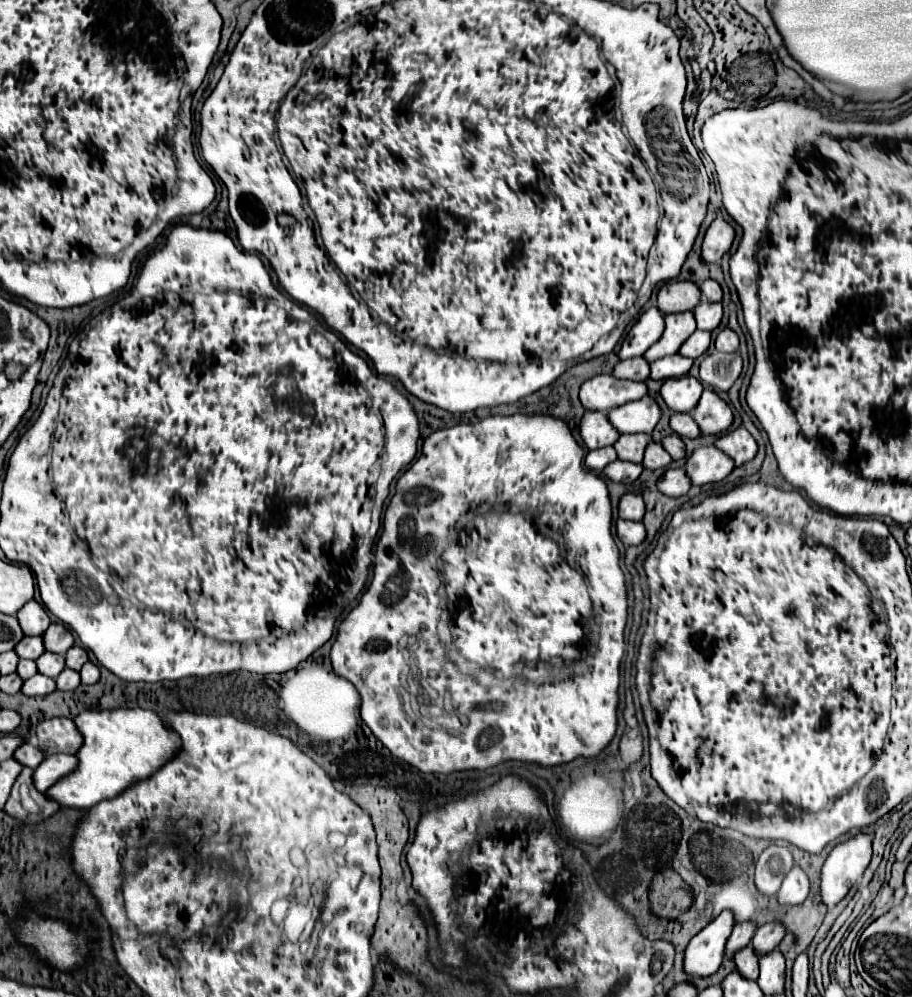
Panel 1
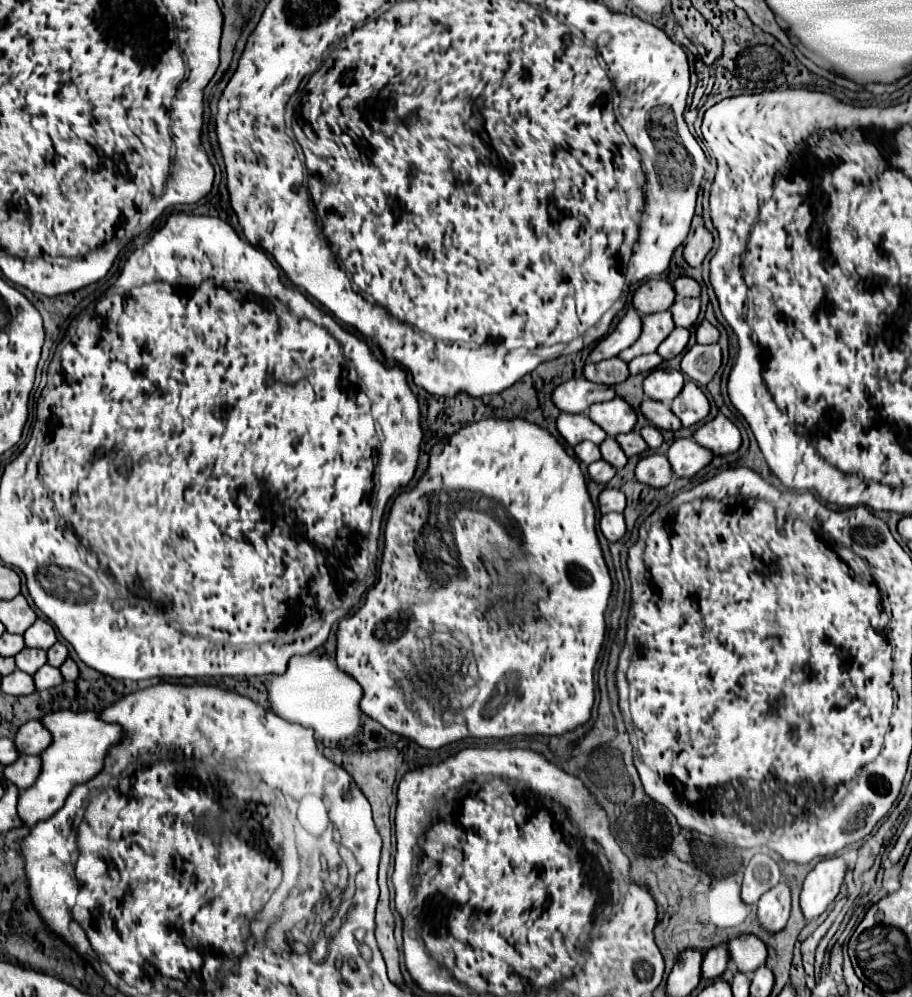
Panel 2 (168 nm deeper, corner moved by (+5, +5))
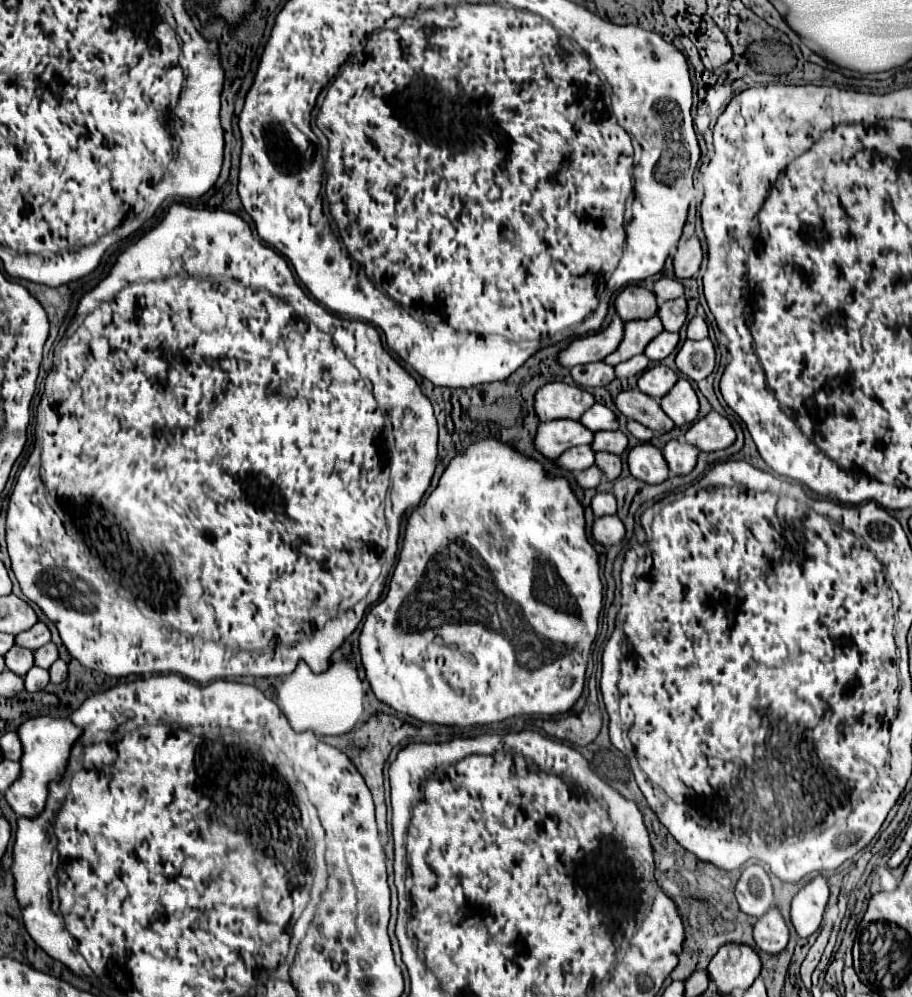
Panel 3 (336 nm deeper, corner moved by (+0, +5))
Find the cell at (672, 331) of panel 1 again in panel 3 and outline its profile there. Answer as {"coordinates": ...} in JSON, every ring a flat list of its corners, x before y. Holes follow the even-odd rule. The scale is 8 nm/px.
{"coordinates":[[651,317,645,321,627,321,625,323,625,339,621,339,621,345,605,357,603,363,607,365,617,365,621,361,627,361,647,347,651,339,655,339,663,331,659,317]]}

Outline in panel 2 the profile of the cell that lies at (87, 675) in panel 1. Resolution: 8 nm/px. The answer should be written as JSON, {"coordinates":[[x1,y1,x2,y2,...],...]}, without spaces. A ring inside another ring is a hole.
{"coordinates":[[66,659,64,665,60,667,60,671,62,671,66,681,76,681,80,677,80,671,78,671,78,665,76,665,74,659]]}

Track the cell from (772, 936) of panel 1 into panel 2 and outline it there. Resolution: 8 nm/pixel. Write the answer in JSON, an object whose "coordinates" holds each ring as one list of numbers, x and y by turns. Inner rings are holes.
{"coordinates":[[744,933,728,943,730,957,736,963,736,969,742,973,752,973,766,963,766,945,758,935]]}

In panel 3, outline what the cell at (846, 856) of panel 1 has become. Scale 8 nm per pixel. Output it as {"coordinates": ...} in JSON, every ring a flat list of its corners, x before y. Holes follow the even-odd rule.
{"coordinates":[[823,875,811,879,791,901,791,925,795,927,797,937,807,939,813,935,823,917,823,909,829,899,829,885]]}

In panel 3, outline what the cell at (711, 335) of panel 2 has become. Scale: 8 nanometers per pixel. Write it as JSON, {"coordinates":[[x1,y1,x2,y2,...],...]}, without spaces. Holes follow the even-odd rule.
{"coordinates":[[693,317,687,325,687,339,705,339,707,337,707,323,703,317]]}

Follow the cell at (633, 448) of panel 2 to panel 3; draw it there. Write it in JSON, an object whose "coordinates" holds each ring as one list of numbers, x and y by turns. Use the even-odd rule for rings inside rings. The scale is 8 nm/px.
{"coordinates":[[601,431,593,435,591,449,597,451,607,451,607,453,617,453,621,455,627,449,627,437,621,431]]}

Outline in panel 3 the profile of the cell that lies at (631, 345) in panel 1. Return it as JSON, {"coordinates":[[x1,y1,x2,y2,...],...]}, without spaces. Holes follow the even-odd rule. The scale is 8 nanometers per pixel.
{"coordinates":[[613,317,607,329,597,331,593,335,583,335,571,339,571,343,557,353,557,363,561,367,571,369,573,365,585,365,593,361,601,361,605,355,613,353,623,339,623,321]]}

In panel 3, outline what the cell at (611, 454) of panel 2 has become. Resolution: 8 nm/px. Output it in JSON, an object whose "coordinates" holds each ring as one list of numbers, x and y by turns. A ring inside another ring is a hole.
{"coordinates":[[597,453,595,465,601,469,603,477,607,481,615,481,621,475,621,457,613,453]]}

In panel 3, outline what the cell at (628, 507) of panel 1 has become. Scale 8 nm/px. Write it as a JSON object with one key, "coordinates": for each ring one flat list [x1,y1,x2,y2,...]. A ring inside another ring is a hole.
{"coordinates":[[599,493,591,501,591,509,593,509,593,515,595,517,615,515,617,513,617,501,615,501,613,493]]}

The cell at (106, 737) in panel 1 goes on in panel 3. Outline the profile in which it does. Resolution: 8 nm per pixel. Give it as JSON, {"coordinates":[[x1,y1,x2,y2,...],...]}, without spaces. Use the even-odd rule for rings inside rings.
{"coordinates":[[49,715,27,719,17,727,17,735,21,737,21,777,9,789,5,791,5,799,11,805,11,809,19,817,35,817,37,813,43,811,45,801,47,801,47,785,55,779,59,781,65,767,67,767,67,757,69,749,75,743,75,739,81,735,81,729,75,727,69,719,55,719]]}

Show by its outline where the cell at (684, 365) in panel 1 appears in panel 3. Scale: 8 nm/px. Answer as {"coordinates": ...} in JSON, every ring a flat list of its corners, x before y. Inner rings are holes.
{"coordinates":[[637,355,637,357,631,357,629,361,623,361,623,363,617,363,613,369,615,369,615,377,617,379,629,379,629,377,635,377,639,373,643,373,647,367,649,367,649,359,645,355]]}

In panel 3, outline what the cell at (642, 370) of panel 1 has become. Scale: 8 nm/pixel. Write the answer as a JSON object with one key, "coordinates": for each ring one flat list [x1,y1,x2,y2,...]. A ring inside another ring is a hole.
{"coordinates":[[587,363,587,365,575,365,569,371,571,379,581,387,603,387,615,379,613,367,605,363]]}

